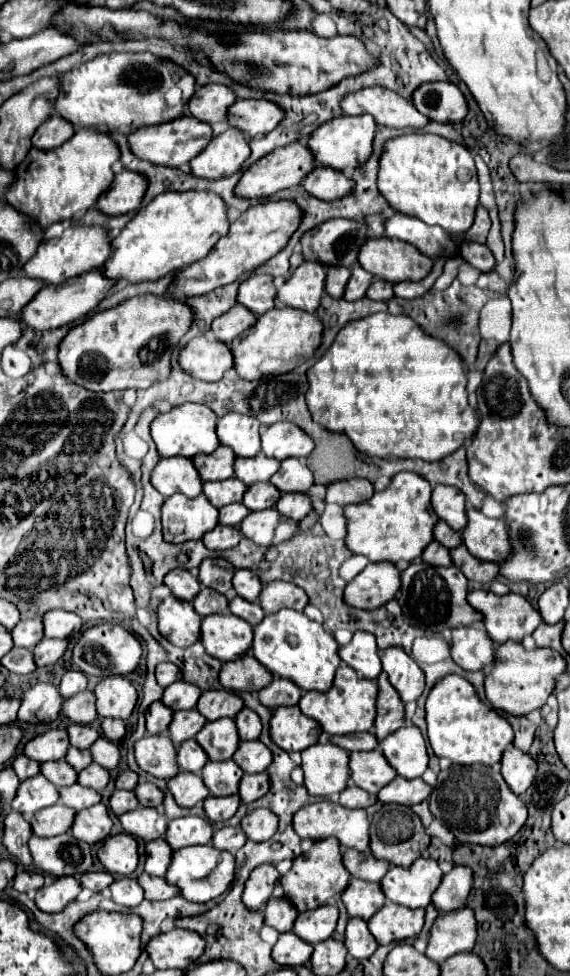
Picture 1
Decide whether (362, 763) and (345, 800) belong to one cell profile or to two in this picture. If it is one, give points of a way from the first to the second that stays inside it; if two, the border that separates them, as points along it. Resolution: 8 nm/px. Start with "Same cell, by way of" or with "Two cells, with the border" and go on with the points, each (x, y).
Two cells, with the border (351, 782), (355, 783), (357, 786), (359, 786), (359, 788), (362, 788), (365, 792), (369, 792), (369, 794), (376, 795)

